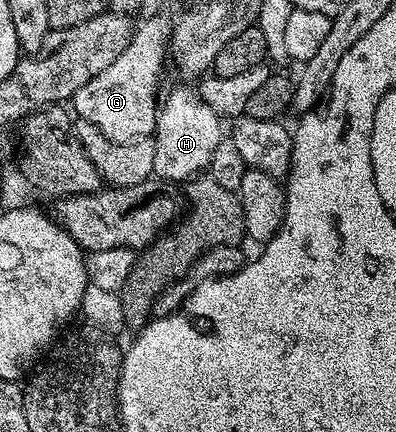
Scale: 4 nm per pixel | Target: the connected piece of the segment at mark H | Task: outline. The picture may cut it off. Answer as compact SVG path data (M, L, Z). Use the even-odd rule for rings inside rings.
M177 86L166 98L164 95L157 111L154 175L162 183L165 181L185 184L208 171L211 156L223 141L221 125L222 119L203 101L194 87L192 90L189 86Z

